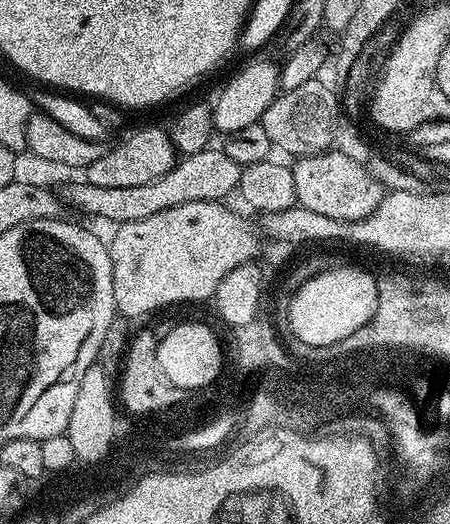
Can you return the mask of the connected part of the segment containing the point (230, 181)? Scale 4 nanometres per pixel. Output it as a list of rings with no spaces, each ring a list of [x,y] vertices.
[[[210,147],[182,156],[174,164],[167,175],[159,175],[159,179],[151,179],[151,183],[143,183],[140,187],[95,187],[87,183],[84,179],[73,181],[65,190],[60,190],[59,196],[66,206],[73,209],[82,209],[85,213],[90,213],[93,217],[102,217],[105,221],[113,221],[117,225],[131,223],[135,219],[147,219],[147,215],[159,215],[159,211],[167,211],[167,207],[179,207],[183,203],[195,203],[196,201],[220,201],[226,200],[228,193],[232,194],[237,188],[241,178],[243,166],[235,163],[235,159],[230,159],[221,147]]]

